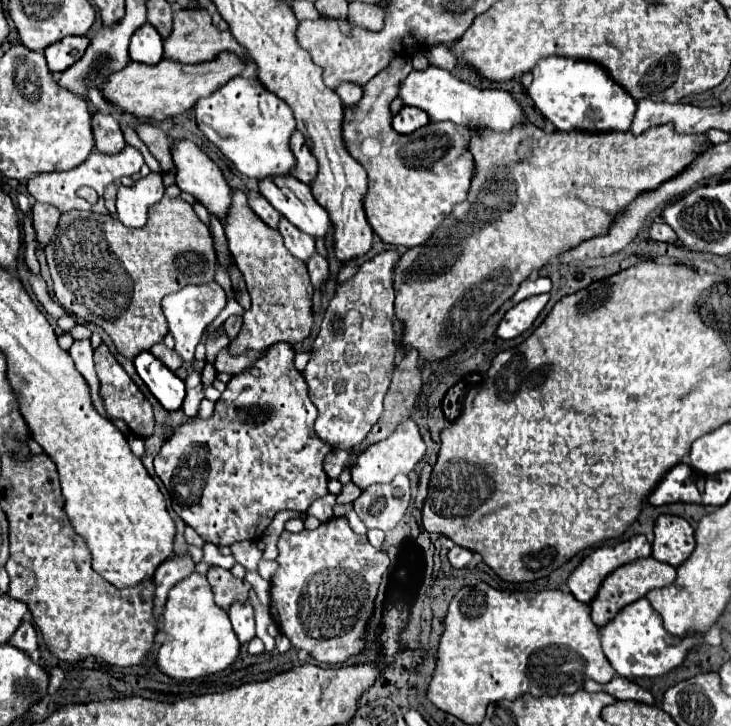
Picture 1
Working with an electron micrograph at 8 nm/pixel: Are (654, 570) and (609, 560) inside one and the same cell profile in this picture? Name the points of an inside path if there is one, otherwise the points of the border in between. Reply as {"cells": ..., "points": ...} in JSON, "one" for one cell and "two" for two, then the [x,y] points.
{"cells":"two","points":[[595,597],[603,586],[603,581],[606,581],[609,575],[614,573],[619,567],[638,560],[647,560],[652,556]]}

